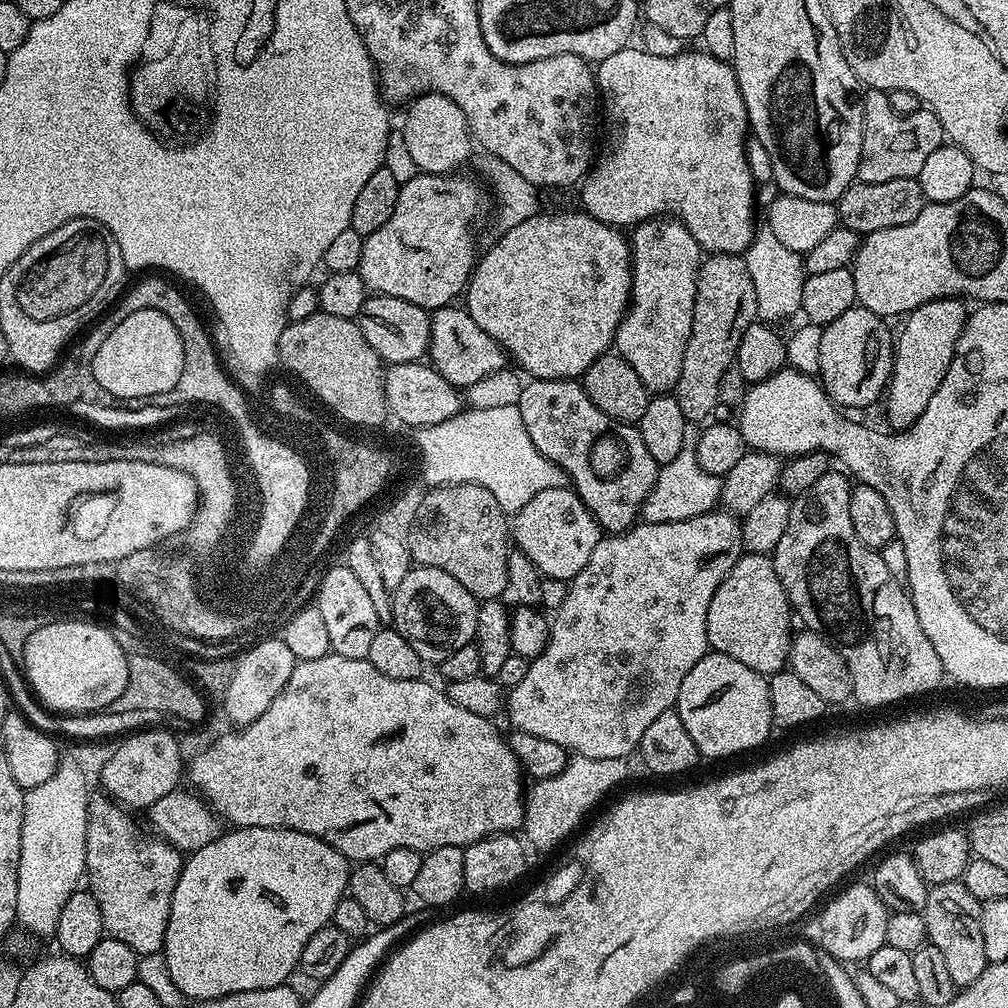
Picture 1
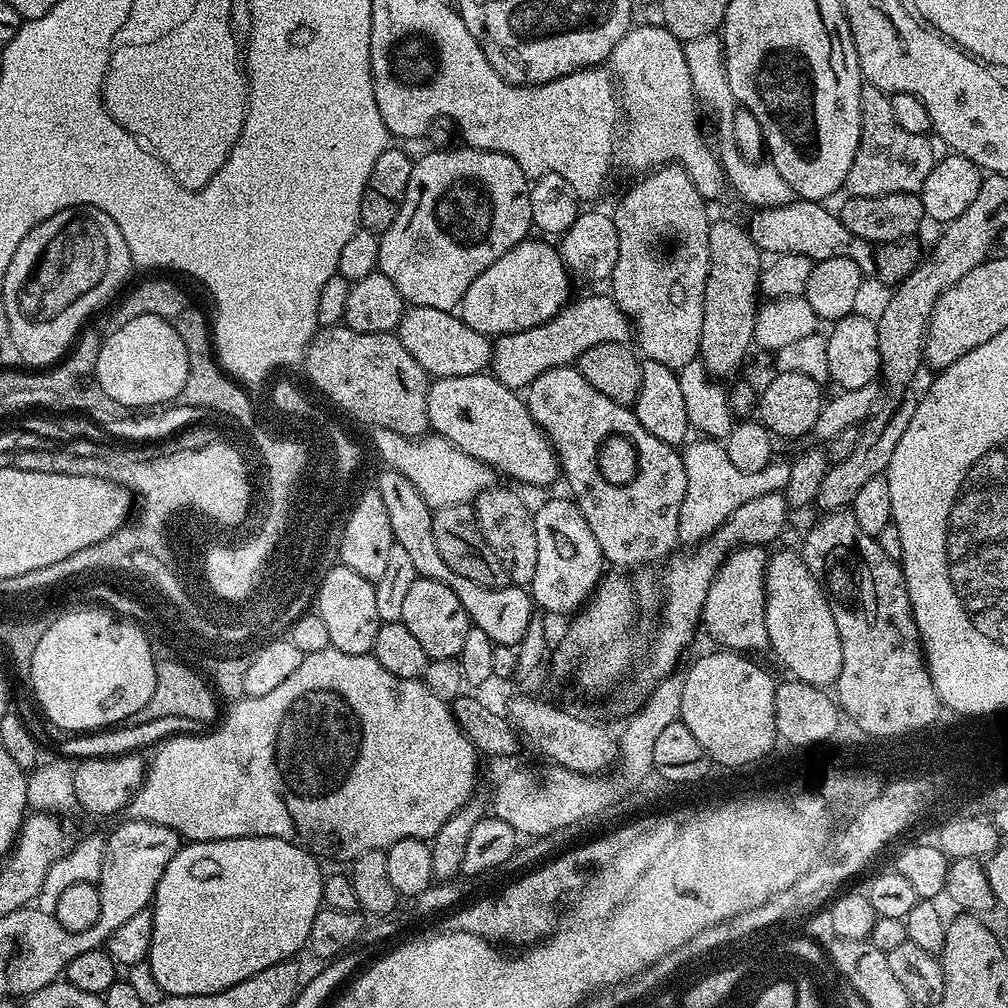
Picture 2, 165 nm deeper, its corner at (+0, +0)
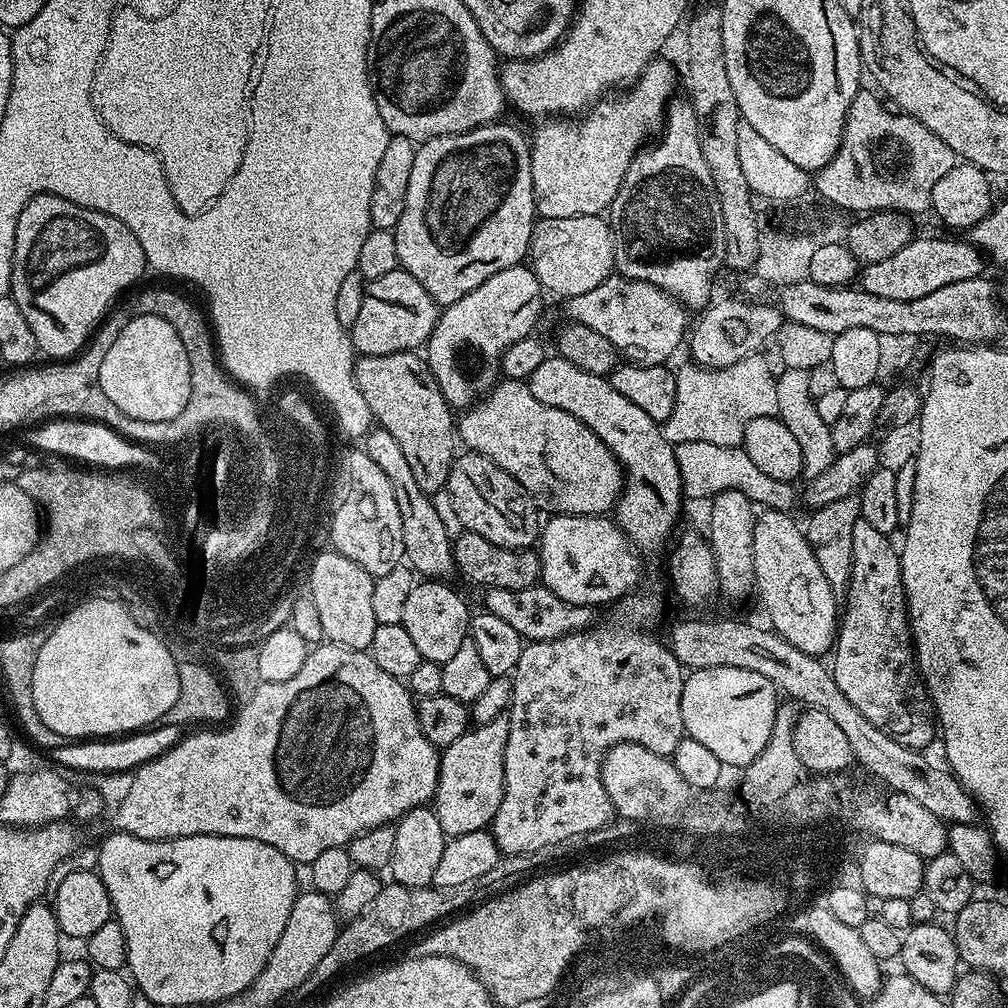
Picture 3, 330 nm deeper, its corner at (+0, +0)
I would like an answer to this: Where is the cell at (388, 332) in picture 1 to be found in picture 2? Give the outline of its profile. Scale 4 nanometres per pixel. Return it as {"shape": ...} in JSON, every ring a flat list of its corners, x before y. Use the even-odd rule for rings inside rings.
{"shape":[[430,306,409,307,394,332,402,346,410,350,414,362,418,362,418,366,422,366,422,370,432,378,478,374,492,363,493,341,466,326,455,311,434,310]]}

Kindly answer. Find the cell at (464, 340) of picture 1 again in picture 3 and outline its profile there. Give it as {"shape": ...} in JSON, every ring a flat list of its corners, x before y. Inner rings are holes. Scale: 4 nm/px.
{"shape":[[611,274,594,290,571,297,567,304,569,321,590,326,590,330,598,330,602,338,610,338,617,353,630,364,667,365,668,359,679,350,680,343,686,340,685,313,681,305,650,282,638,282]]}

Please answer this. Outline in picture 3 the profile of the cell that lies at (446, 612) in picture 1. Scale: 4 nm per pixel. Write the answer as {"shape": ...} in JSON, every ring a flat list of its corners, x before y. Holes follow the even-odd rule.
{"shape":[[436,578,421,579,410,590,406,597,406,606,402,610,400,623,406,634,418,645,421,660,429,660,435,664,450,662,450,657,462,646,464,640,470,636,470,611,468,604,448,585]]}

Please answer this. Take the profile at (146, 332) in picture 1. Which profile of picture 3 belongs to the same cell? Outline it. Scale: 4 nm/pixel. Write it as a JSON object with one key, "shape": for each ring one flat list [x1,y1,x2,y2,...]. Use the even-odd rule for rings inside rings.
{"shape":[[143,314,133,315,126,322,122,334,114,341,114,346,106,350,106,358,102,358,100,367,100,385,102,394,122,410,124,416,129,416,142,422,166,422,180,413,184,408,184,400,188,396,188,360,184,360,184,349,180,348,182,338,178,338,178,330,172,332,174,326,168,328,164,324,166,318,146,316]]}

